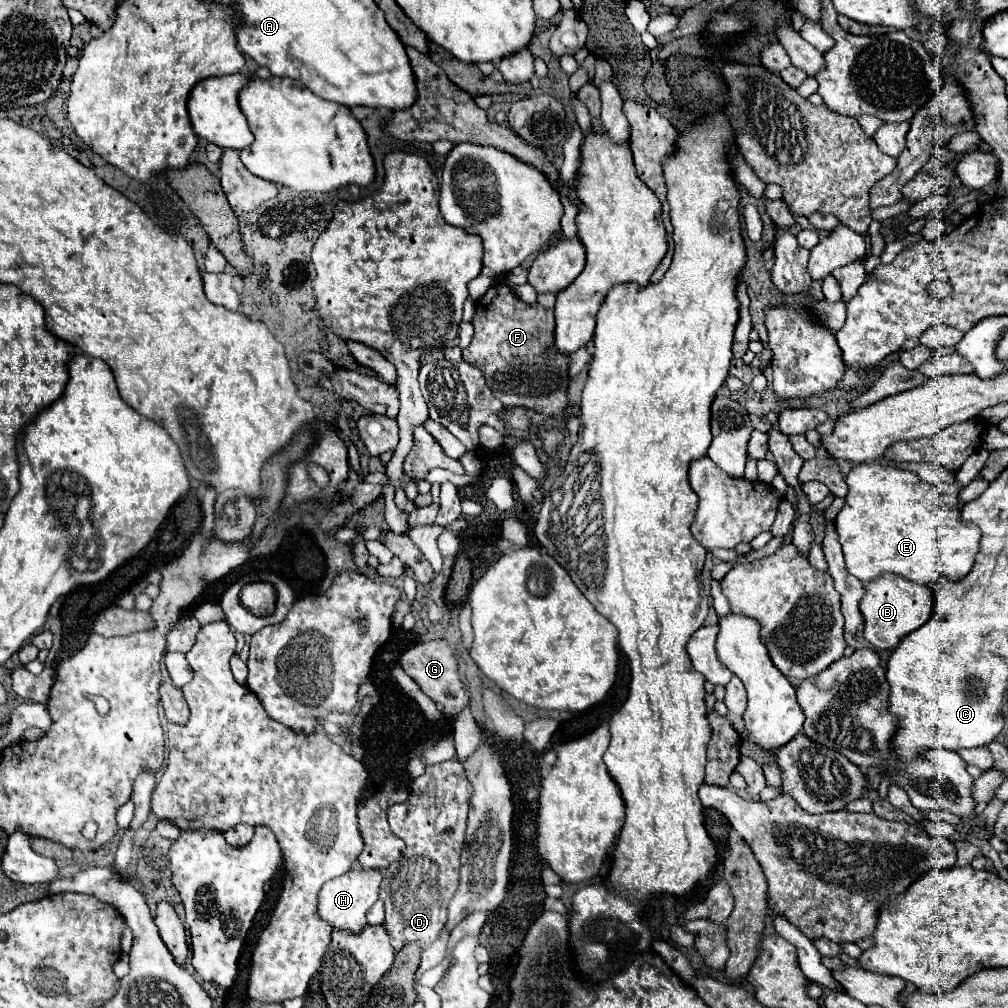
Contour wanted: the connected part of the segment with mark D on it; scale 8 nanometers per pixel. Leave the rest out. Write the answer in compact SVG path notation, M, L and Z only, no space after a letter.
M447 760L429 766L423 776L411 782L409 790L411 792L405 802L389 808L389 826L407 844L407 848L403 852L405 860L397 860L389 868L389 874L383 874L381 898L385 900L385 930L391 936L391 940L401 946L419 944L421 952L425 952L439 938L447 920L447 904L457 892L459 868L461 868L459 852L465 840L467 812L469 812L473 788L471 782L467 780L463 764L459 760Z

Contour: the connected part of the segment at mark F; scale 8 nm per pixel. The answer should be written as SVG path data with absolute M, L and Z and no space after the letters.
M495 284L483 298L477 300L477 312L473 316L473 340L463 350L463 360L477 366L487 380L487 386L493 390L493 394L505 404L505 406L523 406L531 408L535 412L545 414L557 414L567 406L567 364L569 356L563 356L553 346L553 310L545 310L543 306L529 306L523 304L505 284Z

